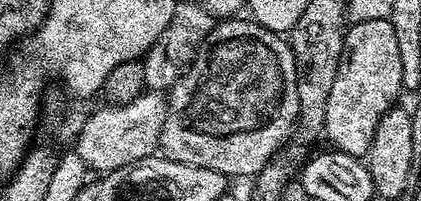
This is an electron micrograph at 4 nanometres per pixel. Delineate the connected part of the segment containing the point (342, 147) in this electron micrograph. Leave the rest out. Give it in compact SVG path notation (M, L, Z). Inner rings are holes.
M374 20L373 22L360 22L359 24L351 24L346 29L343 37L343 60L339 64L337 70L337 78L333 78L333 91L329 94L329 106L325 106L325 122L323 123L323 131L326 139L331 139L336 149L350 156L366 157L367 151L371 149L373 138L377 134L377 124L381 122L381 118L389 109L396 107L399 92L404 91L403 79L401 78L401 53L397 47L397 34L393 31L390 20Z

